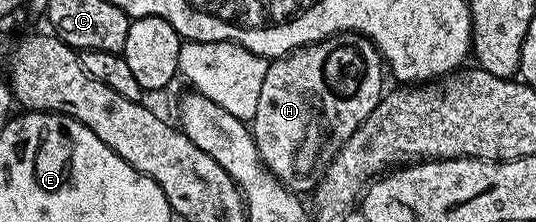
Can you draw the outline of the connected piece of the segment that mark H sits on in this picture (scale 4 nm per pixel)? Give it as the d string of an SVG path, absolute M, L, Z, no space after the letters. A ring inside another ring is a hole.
M352 32L333 34L322 42L301 46L282 58L272 59L259 92L255 116L251 119L253 139L265 168L291 191L312 191L355 128L359 128L381 103L381 70L383 74L383 59L371 39Z

